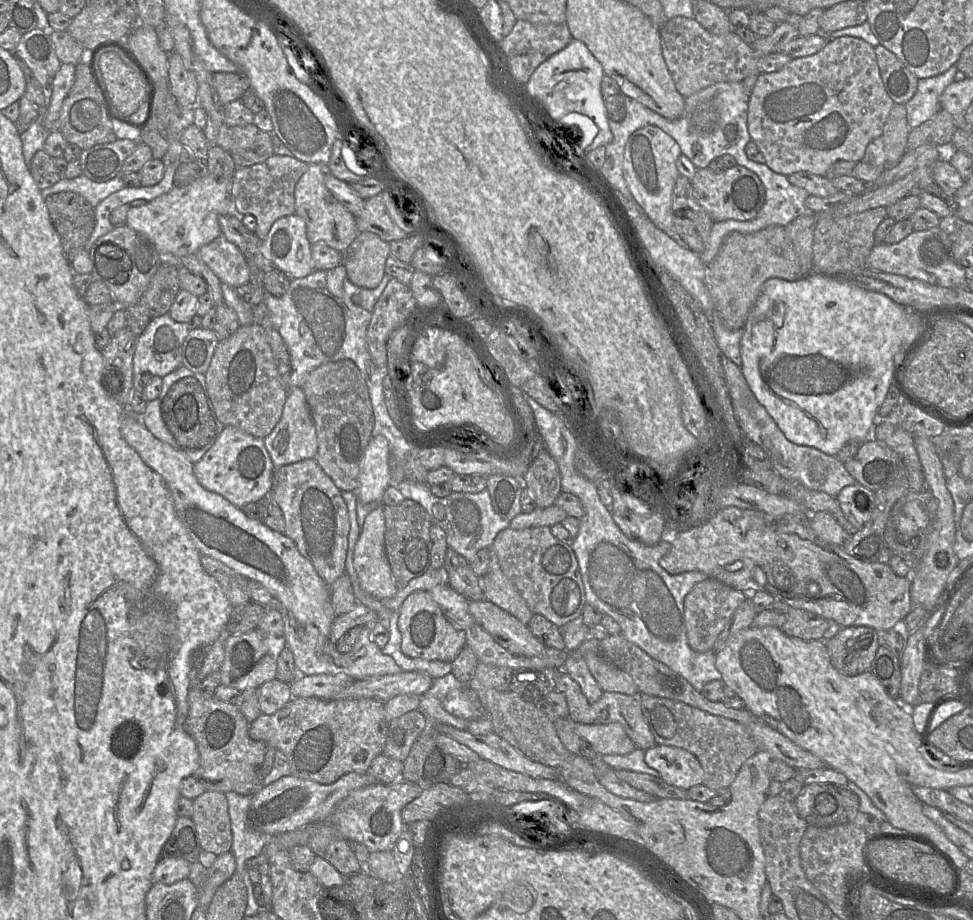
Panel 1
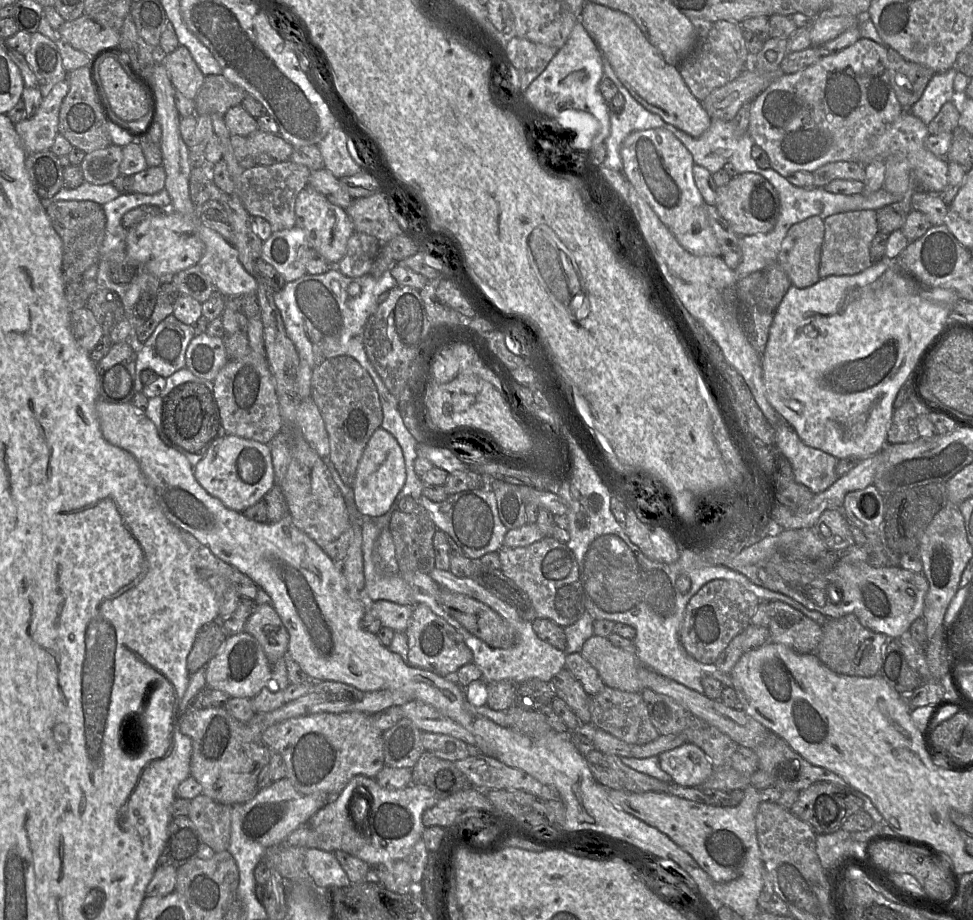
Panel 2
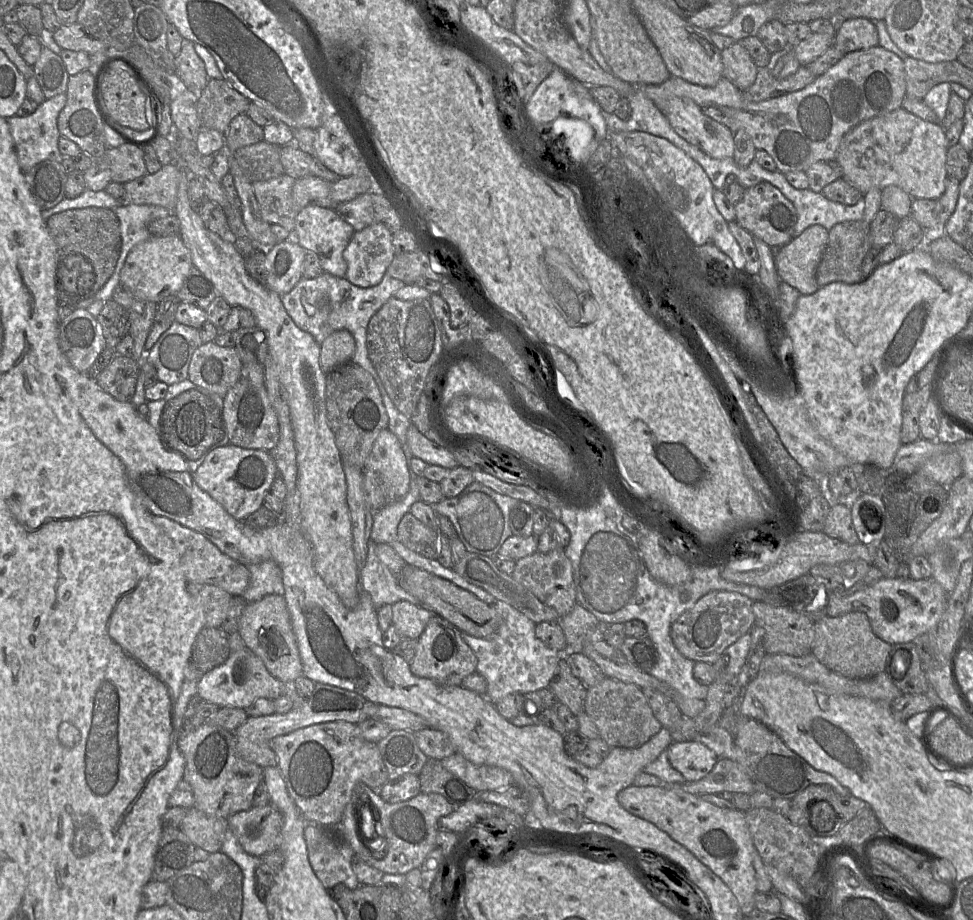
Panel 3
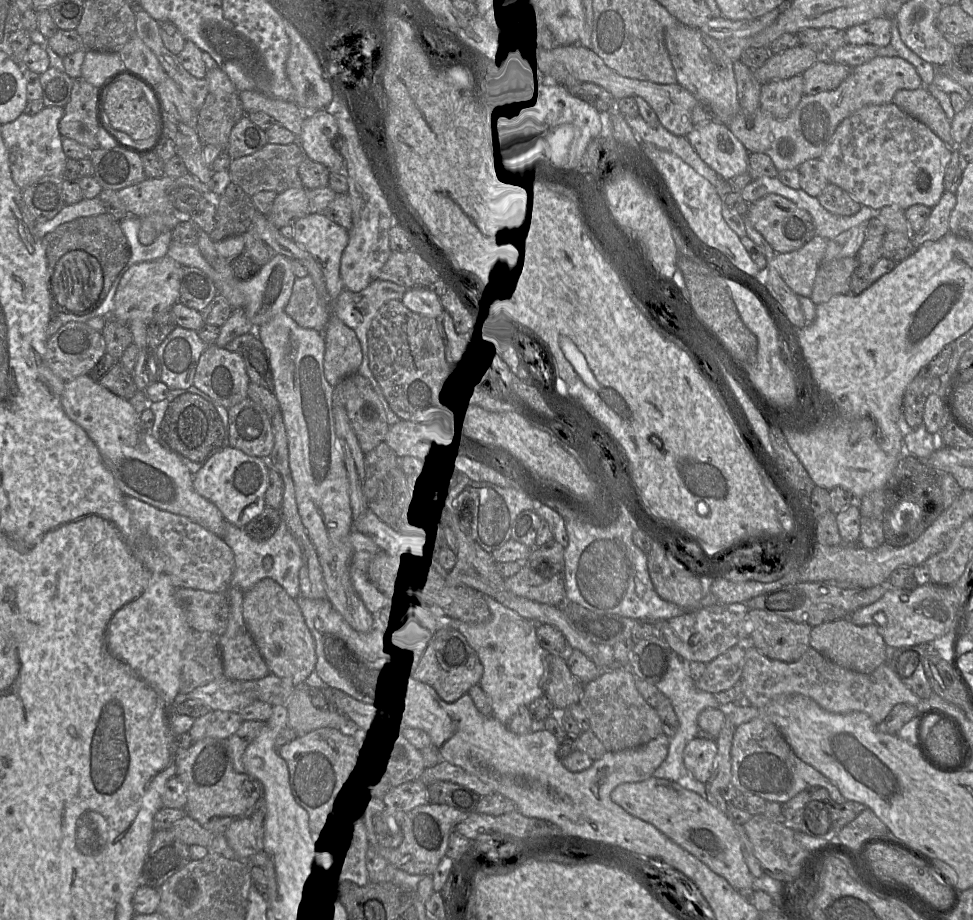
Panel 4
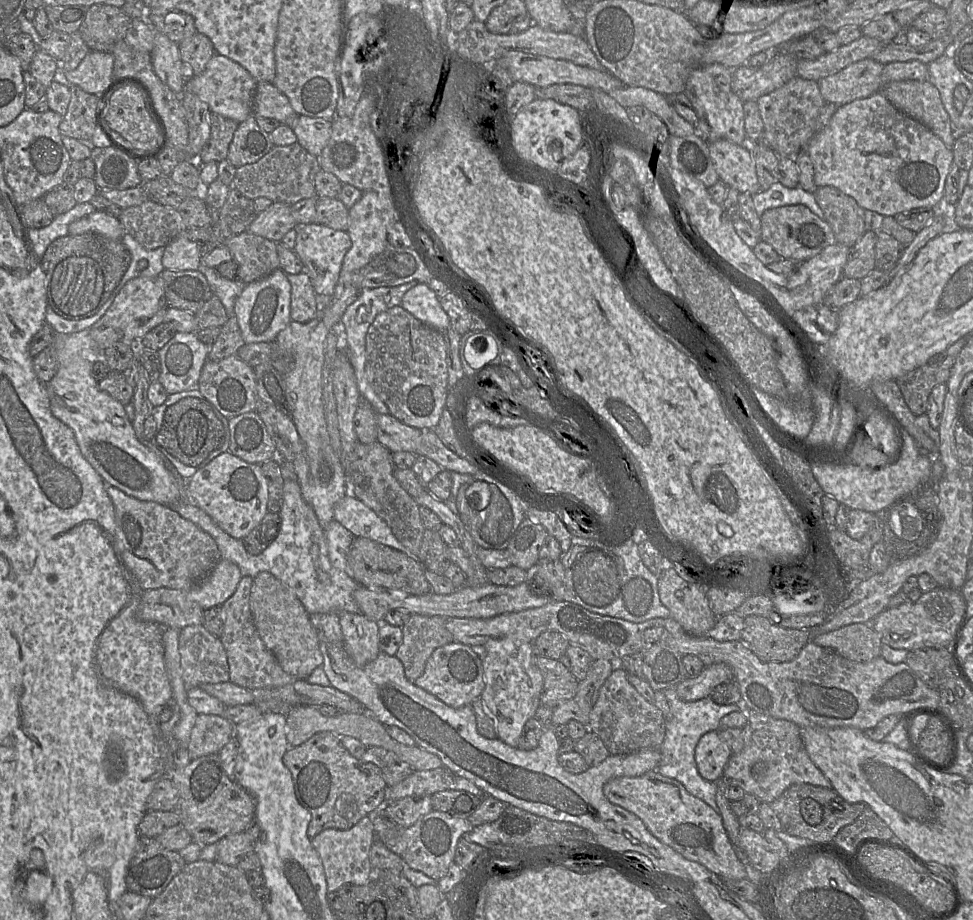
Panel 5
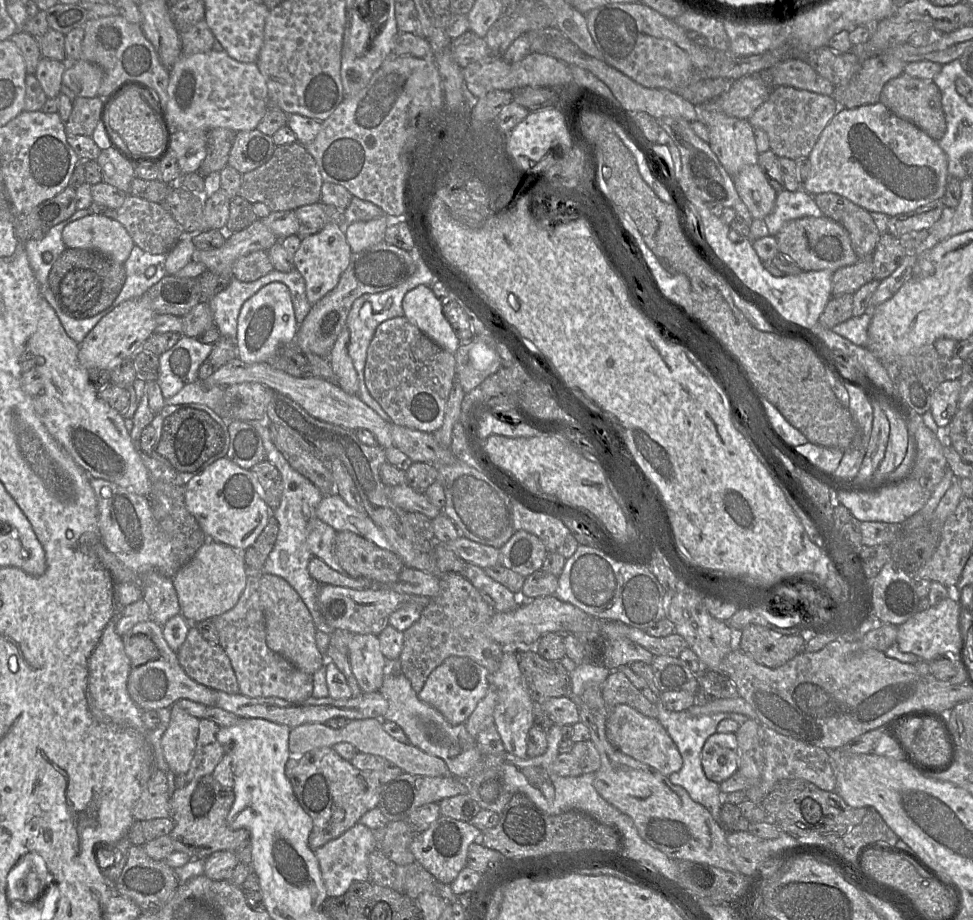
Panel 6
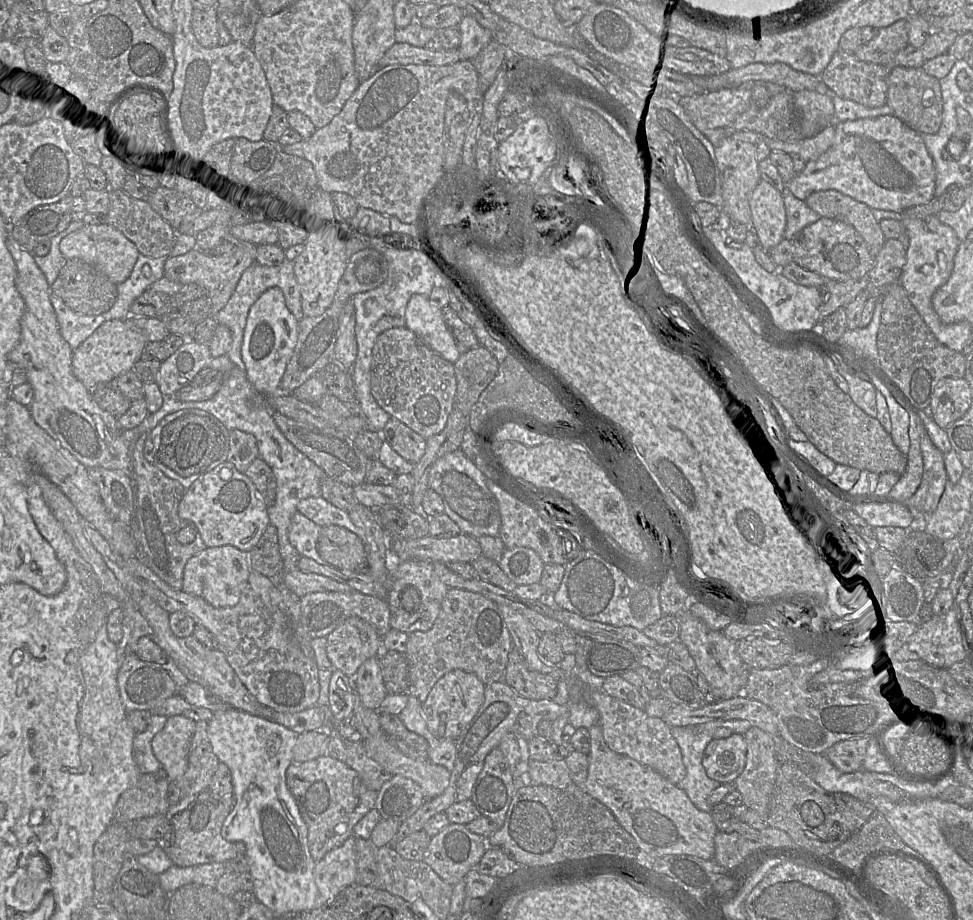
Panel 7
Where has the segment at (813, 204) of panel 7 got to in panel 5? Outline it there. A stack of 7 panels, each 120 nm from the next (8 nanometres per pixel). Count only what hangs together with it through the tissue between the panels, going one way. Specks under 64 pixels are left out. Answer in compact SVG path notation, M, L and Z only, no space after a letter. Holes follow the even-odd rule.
M831 186L817 188L813 194L833 231L836 243L853 247L867 231L865 210L852 197Z

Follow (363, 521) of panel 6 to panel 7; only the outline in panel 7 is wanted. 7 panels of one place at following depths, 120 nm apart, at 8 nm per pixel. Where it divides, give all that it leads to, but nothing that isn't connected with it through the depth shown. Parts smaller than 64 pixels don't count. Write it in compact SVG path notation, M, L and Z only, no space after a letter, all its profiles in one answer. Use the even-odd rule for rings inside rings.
M322 496L301 500L297 506L297 512L321 527L337 525L346 528L358 537L363 537L362 530L353 524L348 512L335 507Z

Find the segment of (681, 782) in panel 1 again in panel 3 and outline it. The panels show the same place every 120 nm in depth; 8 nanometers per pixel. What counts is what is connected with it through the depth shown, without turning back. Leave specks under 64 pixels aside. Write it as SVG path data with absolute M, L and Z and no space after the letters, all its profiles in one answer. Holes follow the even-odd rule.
M698 741L672 742L667 751L669 763L687 782L704 778L718 760L712 750Z

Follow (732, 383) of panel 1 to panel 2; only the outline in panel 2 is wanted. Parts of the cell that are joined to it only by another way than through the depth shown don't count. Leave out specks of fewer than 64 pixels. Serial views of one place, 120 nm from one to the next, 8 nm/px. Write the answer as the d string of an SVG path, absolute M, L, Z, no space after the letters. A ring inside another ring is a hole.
M786 419L780 420L778 427L773 428L776 445L790 462L797 483L818 494L827 490L839 478L835 472L838 458L805 444Z

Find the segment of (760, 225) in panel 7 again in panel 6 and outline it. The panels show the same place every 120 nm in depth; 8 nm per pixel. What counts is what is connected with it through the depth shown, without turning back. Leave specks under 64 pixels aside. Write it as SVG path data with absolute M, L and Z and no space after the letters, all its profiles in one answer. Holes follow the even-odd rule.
M758 164L744 167L732 178L738 195L753 219L763 220L772 212L777 192L768 183Z

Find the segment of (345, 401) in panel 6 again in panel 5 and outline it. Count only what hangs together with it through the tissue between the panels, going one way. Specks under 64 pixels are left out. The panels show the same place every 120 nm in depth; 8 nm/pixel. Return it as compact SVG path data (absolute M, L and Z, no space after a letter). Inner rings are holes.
M378 414L377 441L391 453L411 452L416 454L423 431L408 426L392 415Z

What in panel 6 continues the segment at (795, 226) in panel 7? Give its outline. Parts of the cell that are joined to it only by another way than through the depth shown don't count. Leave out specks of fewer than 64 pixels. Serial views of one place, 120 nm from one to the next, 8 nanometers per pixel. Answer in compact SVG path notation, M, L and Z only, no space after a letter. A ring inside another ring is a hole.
M785 188L777 193L772 212L763 221L769 236L776 236L782 226L803 217L822 217L823 213L814 201L814 197L800 188L789 191Z

